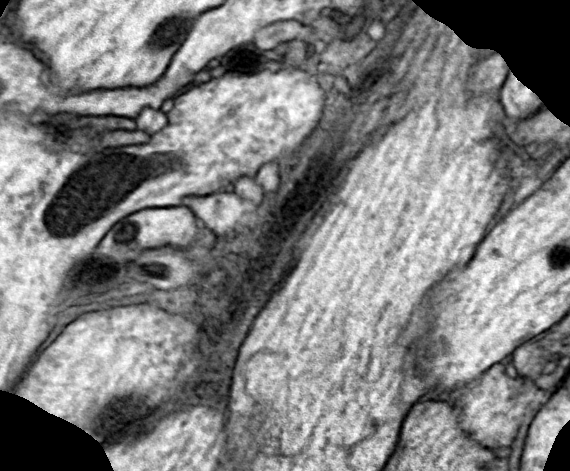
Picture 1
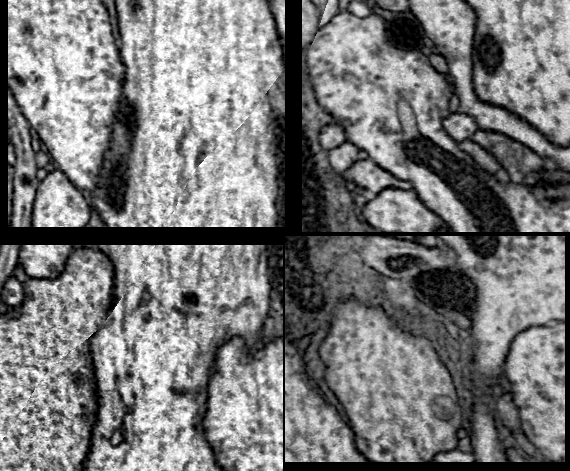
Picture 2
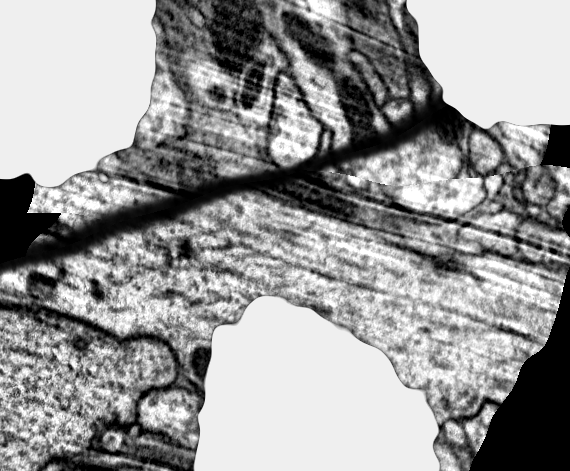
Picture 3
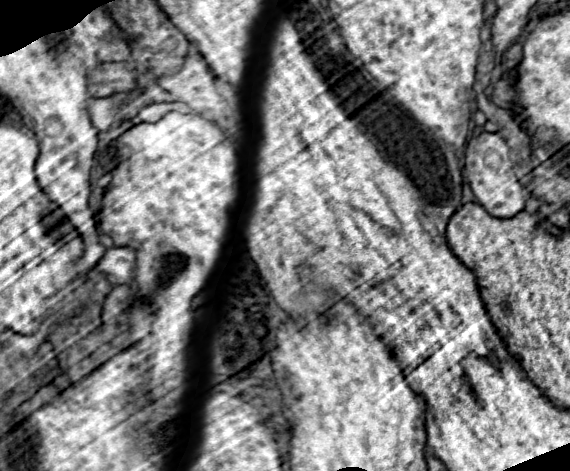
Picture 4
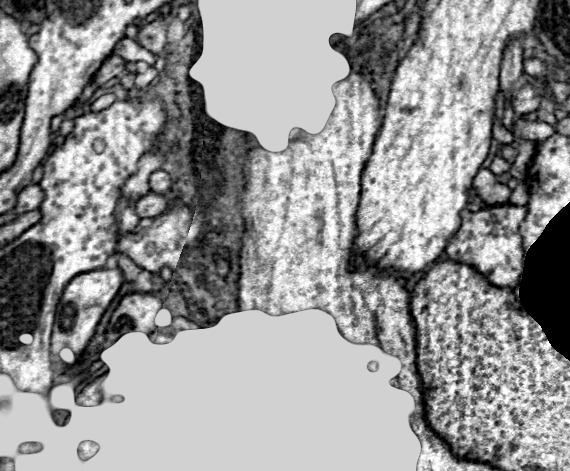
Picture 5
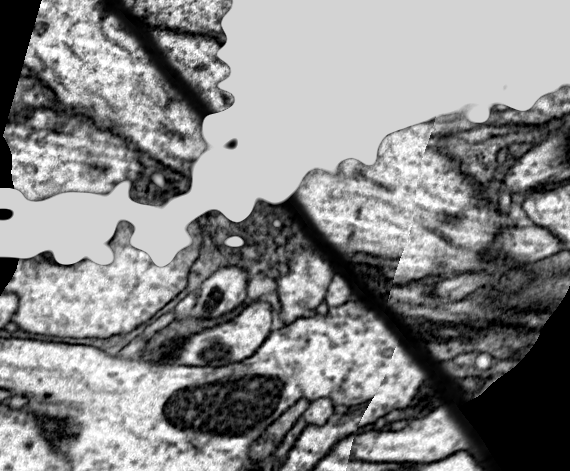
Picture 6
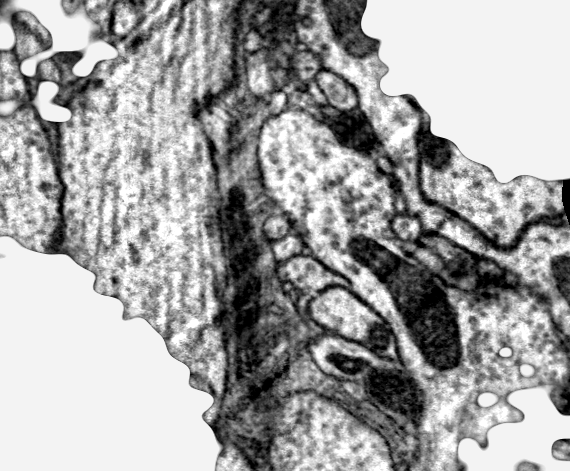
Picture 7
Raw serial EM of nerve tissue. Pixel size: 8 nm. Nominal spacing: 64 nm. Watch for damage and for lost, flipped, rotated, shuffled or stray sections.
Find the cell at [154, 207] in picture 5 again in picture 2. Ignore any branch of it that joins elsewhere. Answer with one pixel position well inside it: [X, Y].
[342, 156]

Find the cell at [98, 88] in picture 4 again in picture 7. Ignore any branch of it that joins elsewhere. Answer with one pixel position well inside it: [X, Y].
[305, 66]

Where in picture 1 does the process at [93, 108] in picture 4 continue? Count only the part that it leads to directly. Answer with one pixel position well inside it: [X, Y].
[267, 39]

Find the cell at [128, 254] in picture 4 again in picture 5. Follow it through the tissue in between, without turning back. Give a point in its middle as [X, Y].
[30, 199]

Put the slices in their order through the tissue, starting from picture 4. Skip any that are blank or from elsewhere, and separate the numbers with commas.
4, 3, 2, 7, 1, 6, 5

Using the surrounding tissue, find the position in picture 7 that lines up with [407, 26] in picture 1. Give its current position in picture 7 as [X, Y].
[224, 24]

